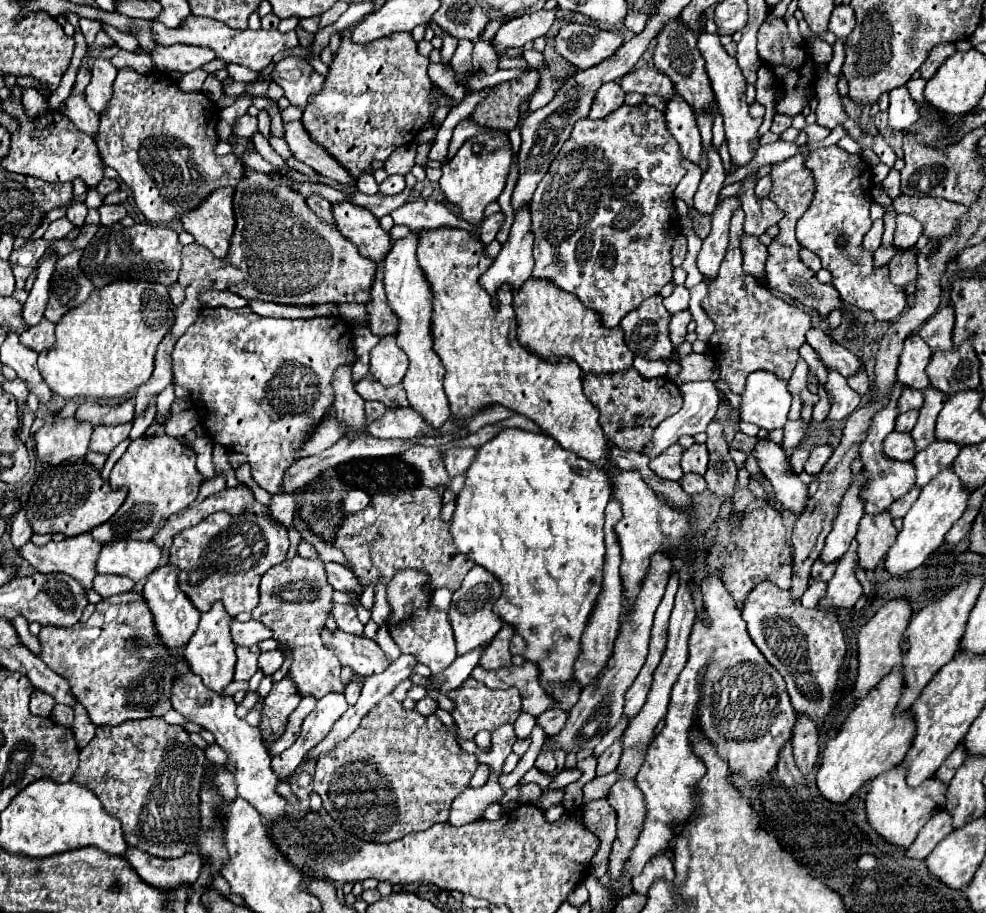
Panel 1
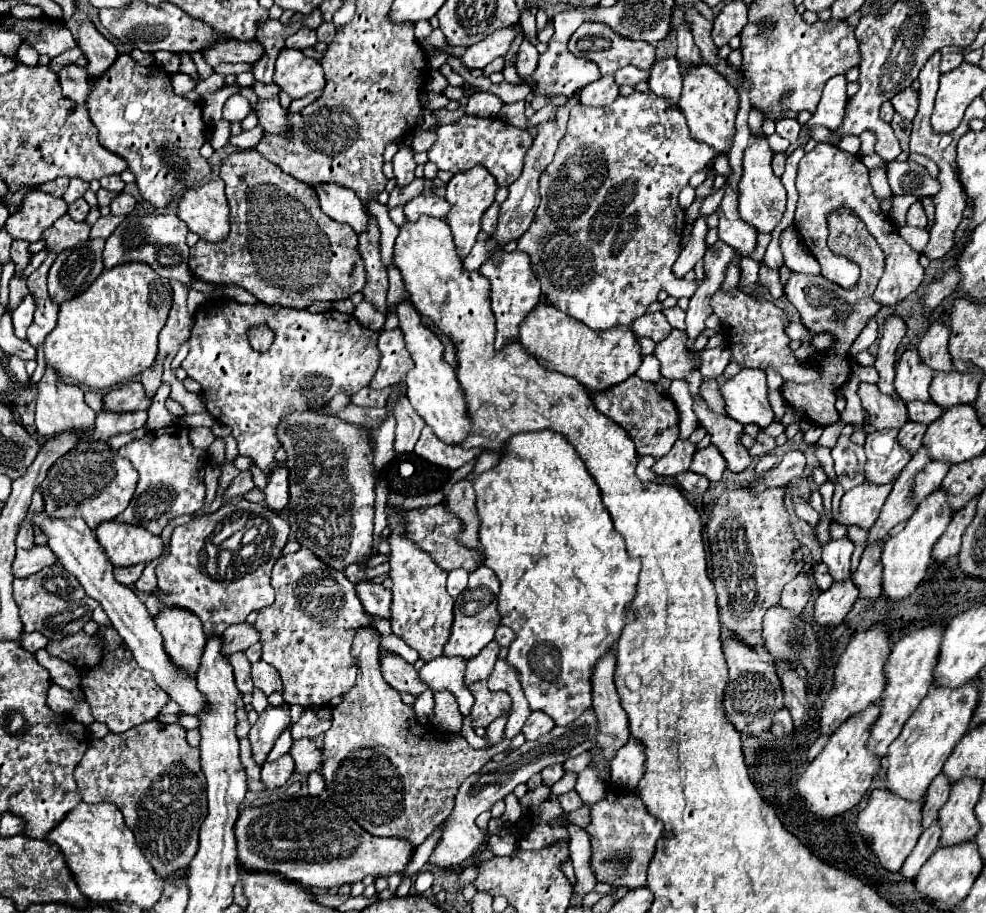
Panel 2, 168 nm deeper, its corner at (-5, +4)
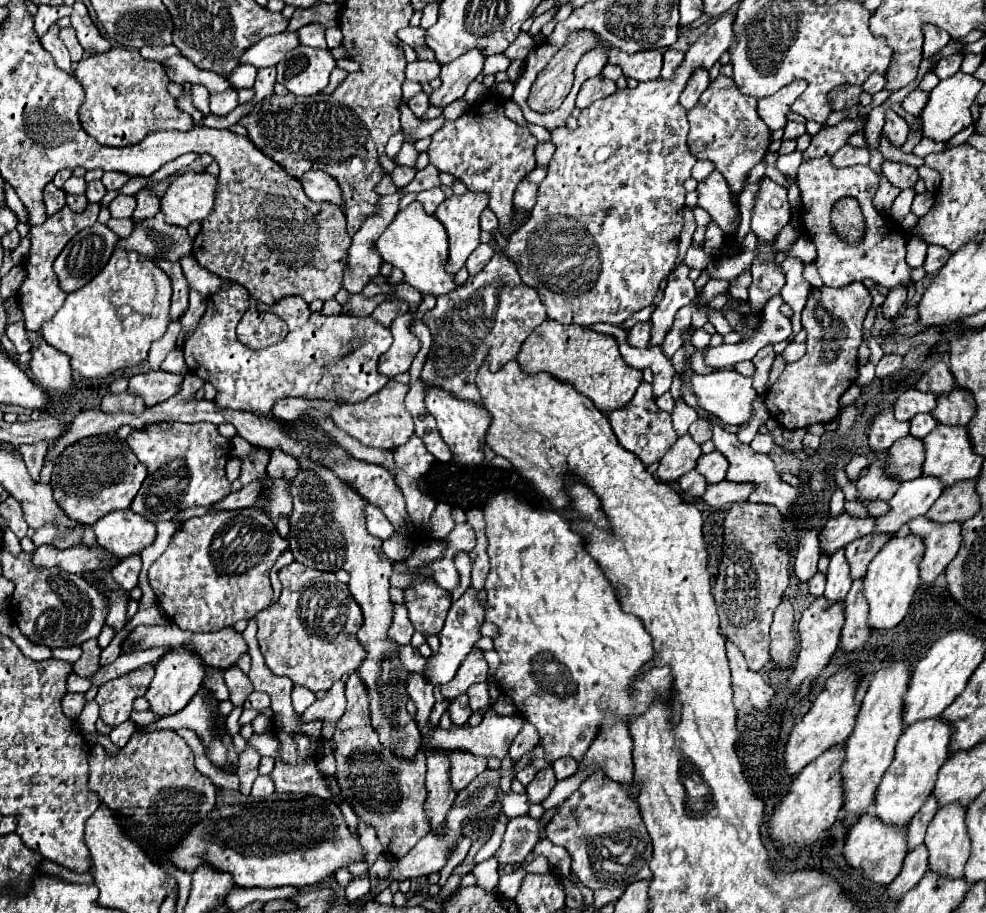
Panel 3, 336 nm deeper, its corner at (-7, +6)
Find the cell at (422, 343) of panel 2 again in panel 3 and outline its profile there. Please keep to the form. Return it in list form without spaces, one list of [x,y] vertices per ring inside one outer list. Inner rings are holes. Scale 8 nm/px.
[[[427,386],[425,388],[425,408],[433,414],[437,420],[437,428],[441,432],[441,438],[449,444],[449,448],[455,454],[457,464],[469,464],[469,466],[479,466],[483,464],[483,442],[485,442],[485,432],[491,424],[489,412],[471,400],[461,400],[453,396],[449,390],[443,390],[439,386]]]

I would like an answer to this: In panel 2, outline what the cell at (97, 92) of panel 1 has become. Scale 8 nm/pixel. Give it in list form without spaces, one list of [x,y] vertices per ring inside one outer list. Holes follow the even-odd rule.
[[[89,20],[81,22],[81,26],[79,26],[77,44],[79,44],[83,56],[87,58],[87,72],[91,76],[103,74],[117,58],[115,46],[107,38],[103,38]]]

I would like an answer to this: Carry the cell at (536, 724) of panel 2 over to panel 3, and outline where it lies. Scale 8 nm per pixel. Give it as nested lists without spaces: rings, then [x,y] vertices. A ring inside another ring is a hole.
[[[523,718],[523,728],[521,732],[515,736],[511,748],[509,748],[509,754],[513,760],[519,760],[519,756],[523,756],[527,750],[531,750],[535,744],[539,742],[539,732],[535,730],[535,726]]]

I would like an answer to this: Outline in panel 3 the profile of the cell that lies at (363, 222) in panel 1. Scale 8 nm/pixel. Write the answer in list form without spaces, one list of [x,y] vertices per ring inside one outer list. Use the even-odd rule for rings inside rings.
[[[321,170],[307,172],[307,174],[303,174],[303,178],[299,178],[299,182],[303,184],[305,194],[313,202],[331,202],[331,204],[335,204],[339,208],[345,208],[341,188],[333,180],[333,176],[329,176],[327,172],[321,172]]]

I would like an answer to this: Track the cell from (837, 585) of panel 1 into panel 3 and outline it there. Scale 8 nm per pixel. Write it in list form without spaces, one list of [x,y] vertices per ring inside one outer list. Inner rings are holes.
[[[819,596],[801,614],[801,620],[797,624],[797,632],[799,632],[799,638],[801,638],[801,650],[799,650],[799,656],[797,656],[797,662],[795,662],[795,670],[793,670],[793,674],[789,676],[789,682],[787,682],[787,686],[793,694],[799,690],[799,686],[805,678],[817,680],[821,670],[829,664],[831,654],[839,646],[839,636],[841,636],[843,624],[845,624],[845,602],[843,600],[837,600],[837,602],[829,604],[825,596]]]

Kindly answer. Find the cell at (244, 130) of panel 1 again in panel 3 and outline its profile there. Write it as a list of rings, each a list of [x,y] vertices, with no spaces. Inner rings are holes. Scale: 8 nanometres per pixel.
[[[225,90],[221,94],[211,94],[209,98],[209,106],[211,106],[211,112],[213,114],[227,114],[231,110],[235,110],[235,106],[239,106],[239,100],[237,100],[237,90]]]

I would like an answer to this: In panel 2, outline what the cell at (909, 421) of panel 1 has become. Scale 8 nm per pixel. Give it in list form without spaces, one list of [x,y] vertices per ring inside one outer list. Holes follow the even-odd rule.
[[[907,422],[899,434],[897,434],[897,442],[909,450],[909,454],[913,456],[919,448],[921,448],[921,440],[923,440],[923,434],[925,434],[927,426],[925,424],[917,424],[917,422]]]

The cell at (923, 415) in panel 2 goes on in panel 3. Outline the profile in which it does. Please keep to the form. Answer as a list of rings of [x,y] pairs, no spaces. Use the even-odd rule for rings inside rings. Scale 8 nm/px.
[[[921,412],[911,420],[911,434],[917,438],[925,438],[933,428],[937,426],[937,420],[929,412]]]

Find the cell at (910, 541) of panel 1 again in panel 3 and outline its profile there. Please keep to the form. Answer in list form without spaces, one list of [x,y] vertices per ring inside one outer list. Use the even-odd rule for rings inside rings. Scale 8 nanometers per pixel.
[[[909,534],[905,538],[891,538],[881,552],[871,560],[869,570],[865,574],[865,598],[869,602],[869,626],[871,628],[893,628],[897,626],[913,600],[913,594],[919,586],[919,564],[925,552],[923,538],[917,534]]]

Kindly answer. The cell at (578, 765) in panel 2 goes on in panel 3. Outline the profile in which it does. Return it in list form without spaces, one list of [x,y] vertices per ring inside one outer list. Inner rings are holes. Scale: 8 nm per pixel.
[[[559,758],[559,760],[553,762],[553,770],[555,770],[557,780],[561,780],[561,778],[569,778],[571,774],[575,774],[575,770],[577,770],[577,762],[571,760],[571,758]]]

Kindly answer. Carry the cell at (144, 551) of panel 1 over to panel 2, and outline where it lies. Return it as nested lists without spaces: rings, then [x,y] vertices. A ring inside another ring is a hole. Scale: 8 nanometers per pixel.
[[[109,520],[97,526],[97,540],[105,548],[113,566],[133,566],[159,558],[163,542],[145,528]]]

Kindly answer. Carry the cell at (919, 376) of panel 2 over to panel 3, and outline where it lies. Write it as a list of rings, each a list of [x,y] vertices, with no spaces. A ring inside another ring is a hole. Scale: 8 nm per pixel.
[[[907,386],[899,392],[893,412],[897,420],[911,420],[919,412],[931,412],[935,408],[935,394],[933,392],[921,392],[915,386]]]

